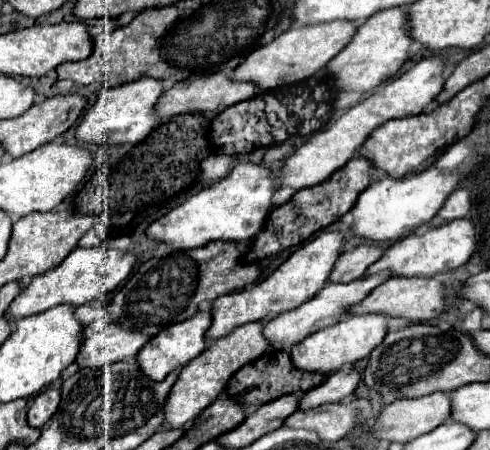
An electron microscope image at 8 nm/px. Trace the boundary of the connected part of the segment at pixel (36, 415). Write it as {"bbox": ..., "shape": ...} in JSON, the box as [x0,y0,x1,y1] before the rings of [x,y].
{"bbox":[27,388,61,428],"shape":[[[47,388],[39,396],[35,396],[31,400],[29,412],[27,412],[29,424],[35,426],[35,428],[45,426],[51,420],[51,416],[55,414],[57,406],[59,406],[59,398],[61,398],[61,394],[59,394],[57,388]]]}

